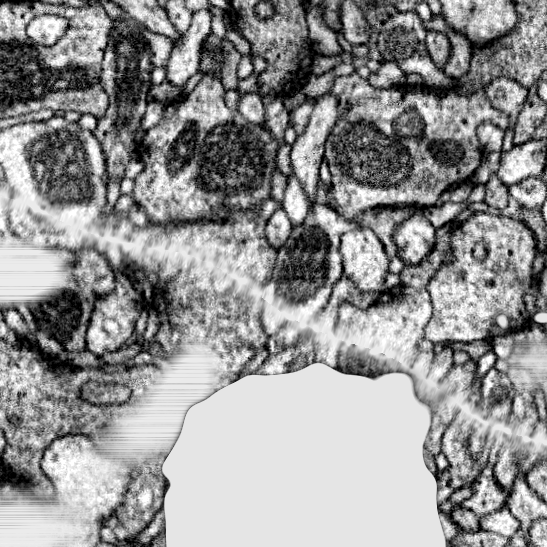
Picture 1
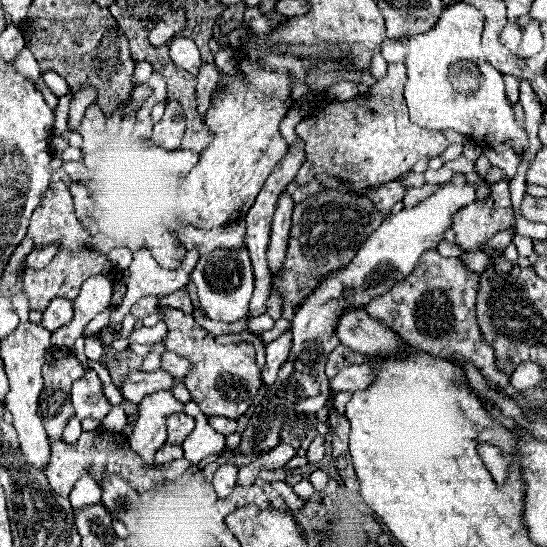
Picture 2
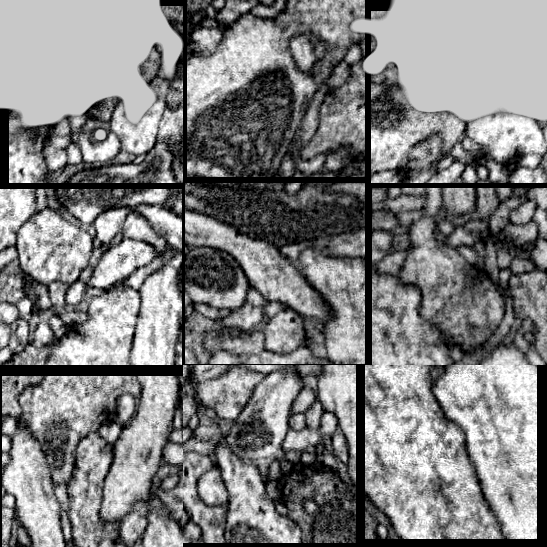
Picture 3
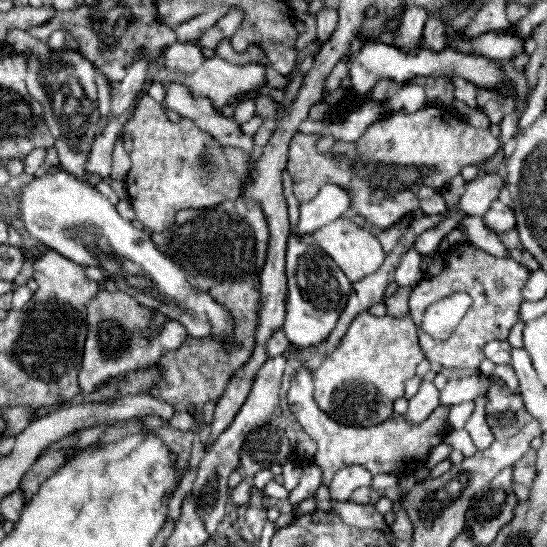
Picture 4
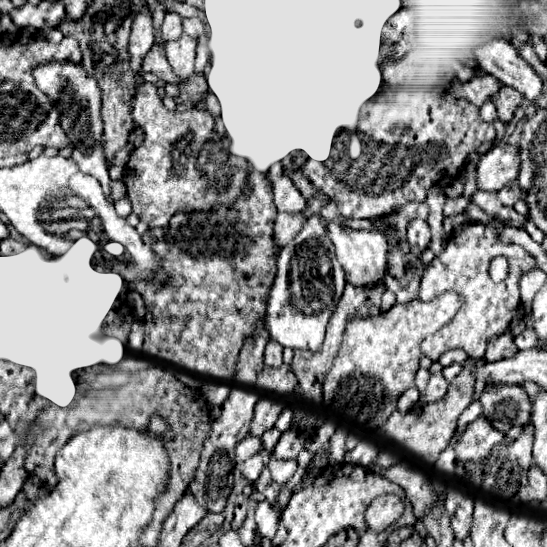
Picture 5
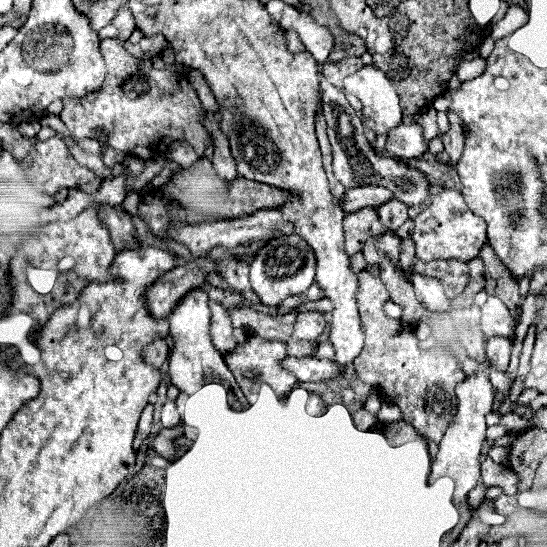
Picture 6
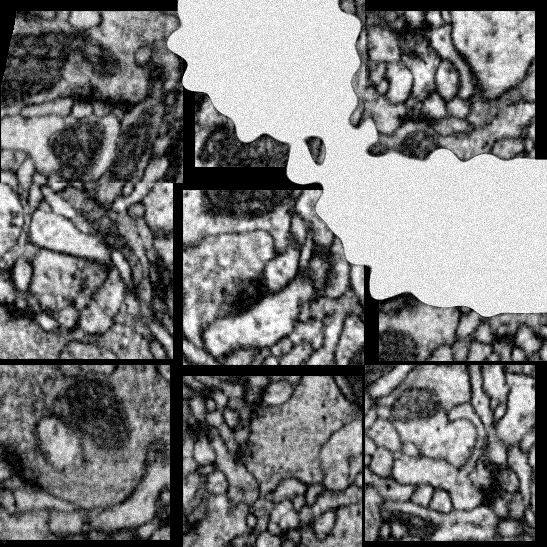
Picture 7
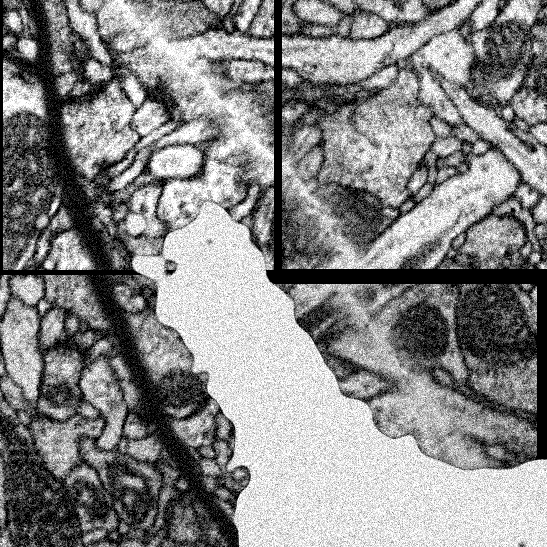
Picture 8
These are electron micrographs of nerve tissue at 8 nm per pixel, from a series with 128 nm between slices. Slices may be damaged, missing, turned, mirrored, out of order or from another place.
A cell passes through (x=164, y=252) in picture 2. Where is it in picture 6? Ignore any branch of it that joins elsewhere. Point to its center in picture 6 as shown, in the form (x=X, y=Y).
(x=360, y=226)

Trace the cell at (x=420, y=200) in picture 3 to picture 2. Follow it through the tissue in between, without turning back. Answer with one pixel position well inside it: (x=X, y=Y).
(x=438, y=177)

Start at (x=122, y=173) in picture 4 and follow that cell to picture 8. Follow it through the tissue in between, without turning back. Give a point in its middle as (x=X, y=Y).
(x=443, y=146)

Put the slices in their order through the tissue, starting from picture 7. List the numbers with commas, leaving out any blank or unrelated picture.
7, 1, 5, 4, 8, 2, 6, 3

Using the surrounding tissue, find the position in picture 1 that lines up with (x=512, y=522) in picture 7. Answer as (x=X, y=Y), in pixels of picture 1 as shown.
(x=534, y=524)

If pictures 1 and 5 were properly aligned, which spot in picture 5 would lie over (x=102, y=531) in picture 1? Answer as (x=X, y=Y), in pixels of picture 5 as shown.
(x=119, y=533)

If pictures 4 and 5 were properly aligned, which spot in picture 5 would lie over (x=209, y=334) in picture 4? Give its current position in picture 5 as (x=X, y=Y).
(x=208, y=330)

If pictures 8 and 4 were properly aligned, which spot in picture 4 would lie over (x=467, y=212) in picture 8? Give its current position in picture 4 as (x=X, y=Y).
(x=87, y=238)

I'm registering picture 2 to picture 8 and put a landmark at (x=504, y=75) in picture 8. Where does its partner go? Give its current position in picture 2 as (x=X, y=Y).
(x=498, y=73)

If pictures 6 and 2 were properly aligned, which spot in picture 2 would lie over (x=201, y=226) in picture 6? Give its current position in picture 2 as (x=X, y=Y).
(x=302, y=246)

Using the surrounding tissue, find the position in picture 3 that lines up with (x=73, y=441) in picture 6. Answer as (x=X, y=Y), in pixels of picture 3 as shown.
(x=405, y=461)

